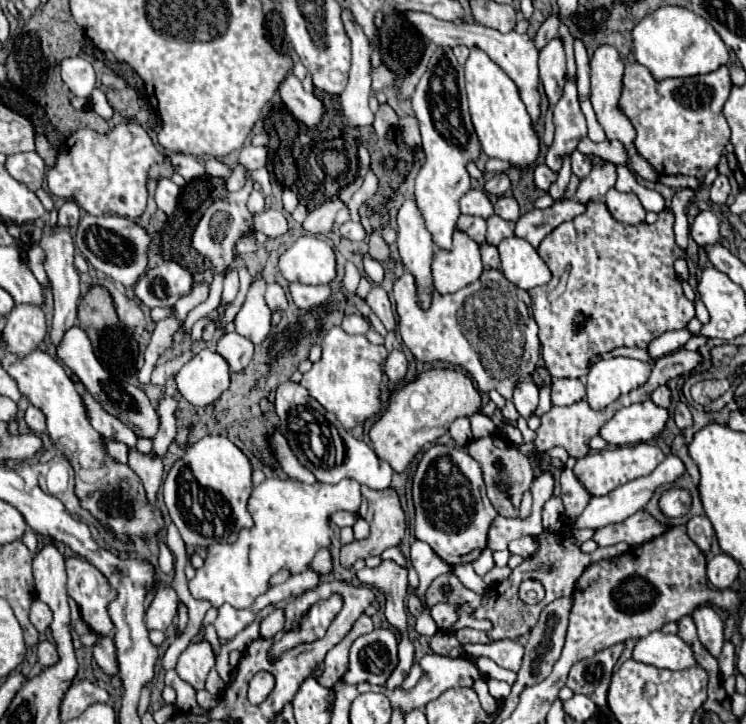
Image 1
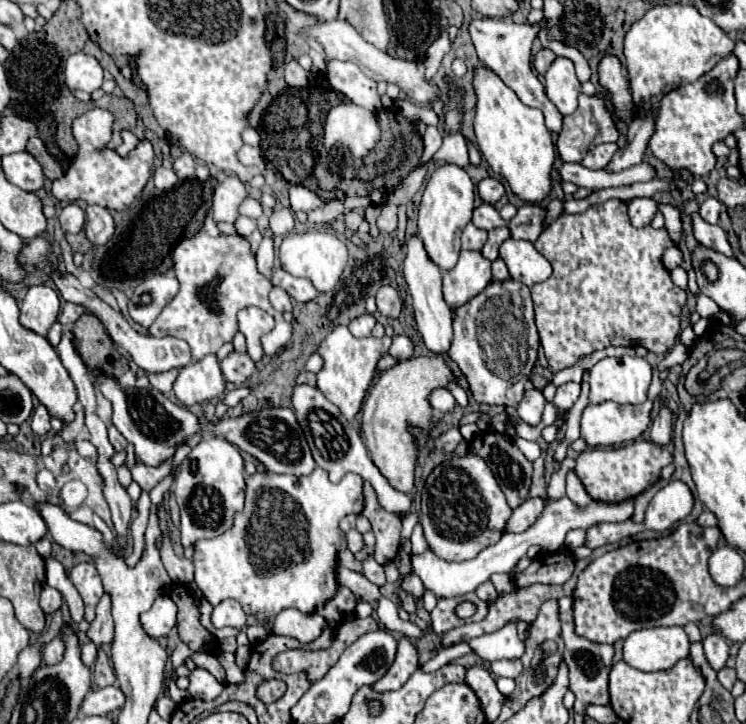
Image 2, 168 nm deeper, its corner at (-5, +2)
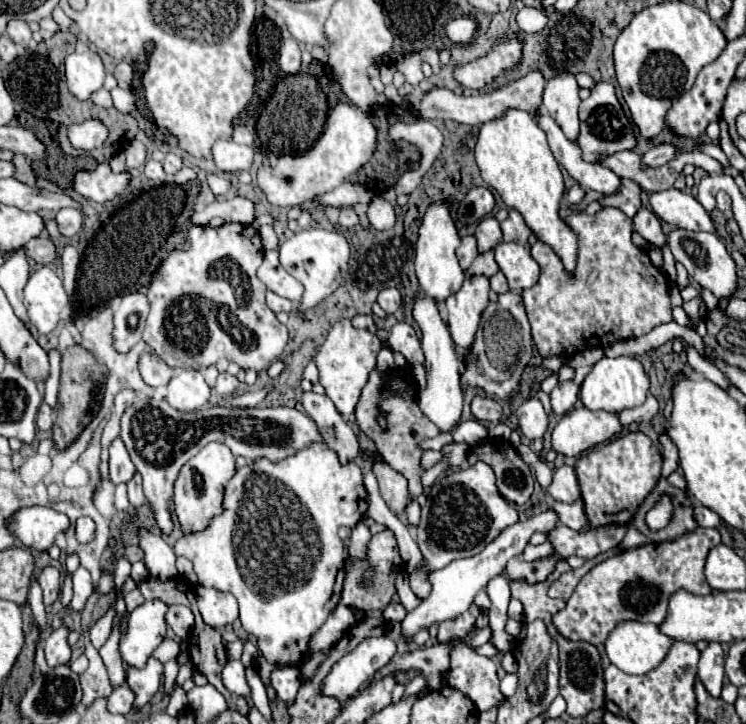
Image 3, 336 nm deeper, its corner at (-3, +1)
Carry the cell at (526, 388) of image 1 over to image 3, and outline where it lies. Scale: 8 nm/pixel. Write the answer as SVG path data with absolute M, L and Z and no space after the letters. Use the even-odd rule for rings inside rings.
M531 397L531 399L525 399L517 411L517 421L519 421L519 427L521 427L521 433L527 437L527 439L539 439L545 435L547 431L547 415L543 411L543 405L537 397Z

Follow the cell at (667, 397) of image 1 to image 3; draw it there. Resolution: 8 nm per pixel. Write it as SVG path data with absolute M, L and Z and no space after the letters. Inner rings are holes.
M667 431L659 435L659 443L661 443L661 453L663 453L663 477L667 477L671 471L677 469L677 447L669 439Z

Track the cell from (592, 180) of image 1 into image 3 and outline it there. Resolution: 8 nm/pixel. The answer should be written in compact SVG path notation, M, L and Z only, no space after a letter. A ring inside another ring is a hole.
M667 1L647 7L633 17L617 37L615 71L641 139L651 139L661 133L669 103L687 93L697 73L713 63L725 47L727 39L717 23L713 23L705 11L689 3Z

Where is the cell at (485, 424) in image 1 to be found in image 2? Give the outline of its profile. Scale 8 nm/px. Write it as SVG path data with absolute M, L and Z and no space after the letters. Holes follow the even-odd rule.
M450 383L446 389L454 396L455 400L460 406L466 407L468 405L468 396L457 383Z

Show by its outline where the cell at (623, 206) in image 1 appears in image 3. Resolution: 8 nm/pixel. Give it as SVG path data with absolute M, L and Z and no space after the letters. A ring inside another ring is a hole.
M641 207L637 211L637 215L633 217L633 225L635 225L635 231L643 239L647 239L647 241L651 241L651 243L655 243L659 247L663 247L663 243L667 241L665 235L663 235L663 231L661 231L661 223L659 223L657 215L651 209Z

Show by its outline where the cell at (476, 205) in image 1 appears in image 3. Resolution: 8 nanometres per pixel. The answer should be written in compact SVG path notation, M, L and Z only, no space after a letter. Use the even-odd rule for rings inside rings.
M485 217L481 219L481 223L477 225L475 231L477 237L477 245L479 245L479 253L483 253L485 249L495 247L497 243L501 243L501 225L495 217Z

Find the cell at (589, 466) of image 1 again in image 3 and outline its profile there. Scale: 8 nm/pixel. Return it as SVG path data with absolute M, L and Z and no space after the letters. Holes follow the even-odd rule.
M627 433L605 445L583 453L575 463L581 487L581 499L589 527L605 527L609 523L629 523L641 501L649 495L661 477L661 453L655 441L643 433Z

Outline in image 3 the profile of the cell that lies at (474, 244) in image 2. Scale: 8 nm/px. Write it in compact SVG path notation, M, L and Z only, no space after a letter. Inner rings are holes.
M467 235L463 237L459 249L457 249L457 257L459 257L459 265L463 269L469 269L469 265L473 263L473 259L477 257L477 239L473 235Z

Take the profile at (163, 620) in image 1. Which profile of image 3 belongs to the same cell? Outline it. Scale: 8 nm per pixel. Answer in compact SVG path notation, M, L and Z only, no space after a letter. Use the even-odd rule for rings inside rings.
M147 601L131 613L127 633L119 641L119 653L125 663L133 667L145 665L153 649L165 639L167 609L163 601Z

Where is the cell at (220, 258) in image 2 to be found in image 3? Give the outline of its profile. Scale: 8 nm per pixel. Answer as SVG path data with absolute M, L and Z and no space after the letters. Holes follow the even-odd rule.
M225 223L221 227L197 227L193 225L189 229L189 241L191 241L191 247L187 251L179 251L175 249L173 253L169 253L169 257L161 263L161 269L155 273L153 281L151 281L151 287L149 287L149 299L151 299L151 313L147 317L147 325L145 325L145 331L143 331L143 341L159 355L159 357L165 357L165 363L175 367L175 369L199 369L199 367L209 367L213 363L217 363L219 359L227 357L231 361L235 361L241 369L255 369L257 373L267 369L271 365L271 361L275 361L281 351L285 349L287 345L287 327L281 325L275 317L275 313L267 307L265 303L265 291L267 287L259 281L257 277L257 269L263 261L263 245L261 245L261 237L259 233L251 227L251 225L239 225L239 223Z

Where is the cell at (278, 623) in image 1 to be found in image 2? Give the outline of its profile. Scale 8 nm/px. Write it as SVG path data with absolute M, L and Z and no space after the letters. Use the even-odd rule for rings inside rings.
M287 608L275 616L273 634L291 636L303 644L309 644L323 634L325 626L327 626L327 620L323 620L323 616L319 614L307 616L295 608Z

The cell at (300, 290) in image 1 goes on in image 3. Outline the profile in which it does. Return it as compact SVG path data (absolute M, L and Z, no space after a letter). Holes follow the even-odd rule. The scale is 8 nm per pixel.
M277 251L265 253L265 259L257 271L257 277L267 285L269 291L273 291L285 299L301 301L301 297L303 297L303 285L281 267Z

